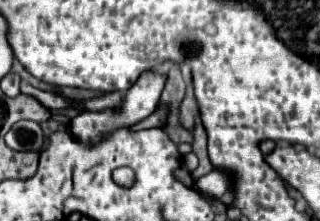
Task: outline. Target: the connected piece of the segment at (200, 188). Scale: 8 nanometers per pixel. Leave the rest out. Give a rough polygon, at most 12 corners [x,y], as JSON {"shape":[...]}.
{"shape":[[222,170],[198,178],[192,188],[230,204],[230,176]]}

